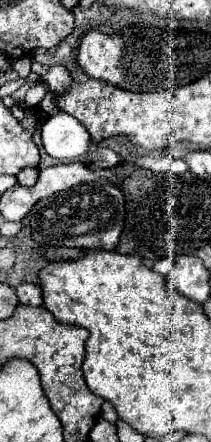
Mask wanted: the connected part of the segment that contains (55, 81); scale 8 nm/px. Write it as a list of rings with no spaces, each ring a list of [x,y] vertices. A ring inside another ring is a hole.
[[[32,62],[32,70],[38,72],[38,74],[44,74],[46,82],[48,82],[48,88],[54,92],[54,94],[64,94],[72,88],[74,84],[74,78],[70,76],[70,72],[64,68],[64,66],[52,66],[50,70],[42,68],[38,62]]]

